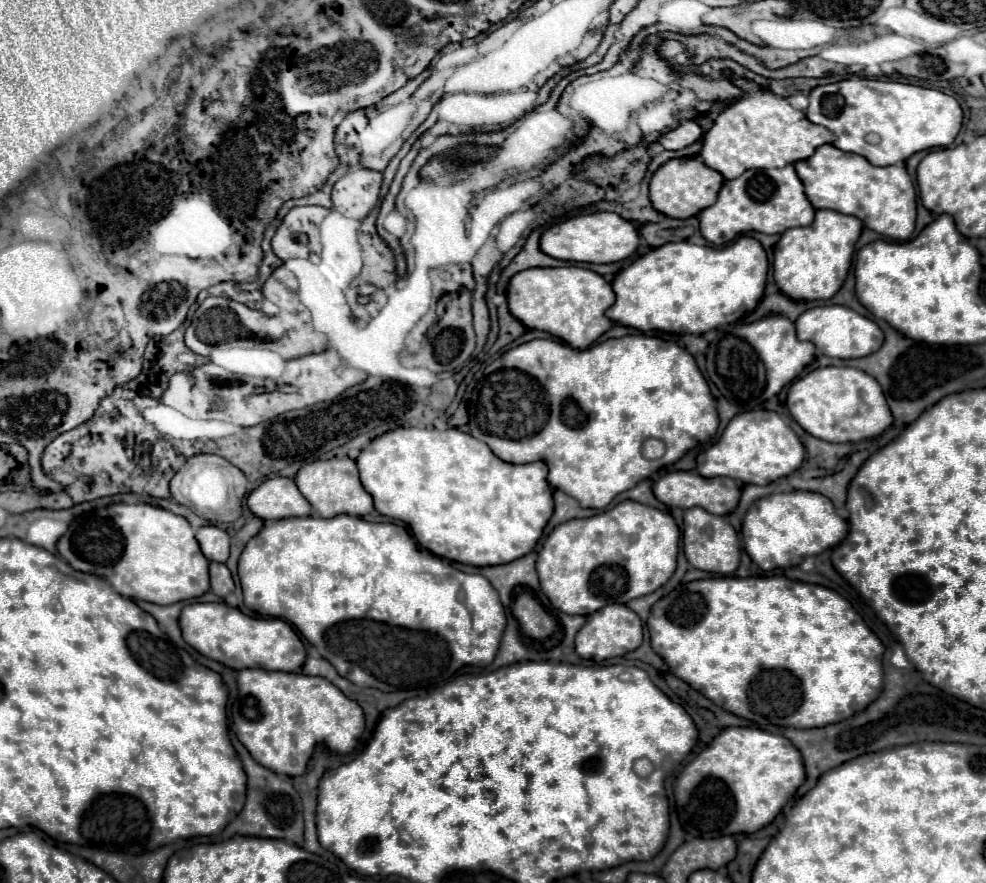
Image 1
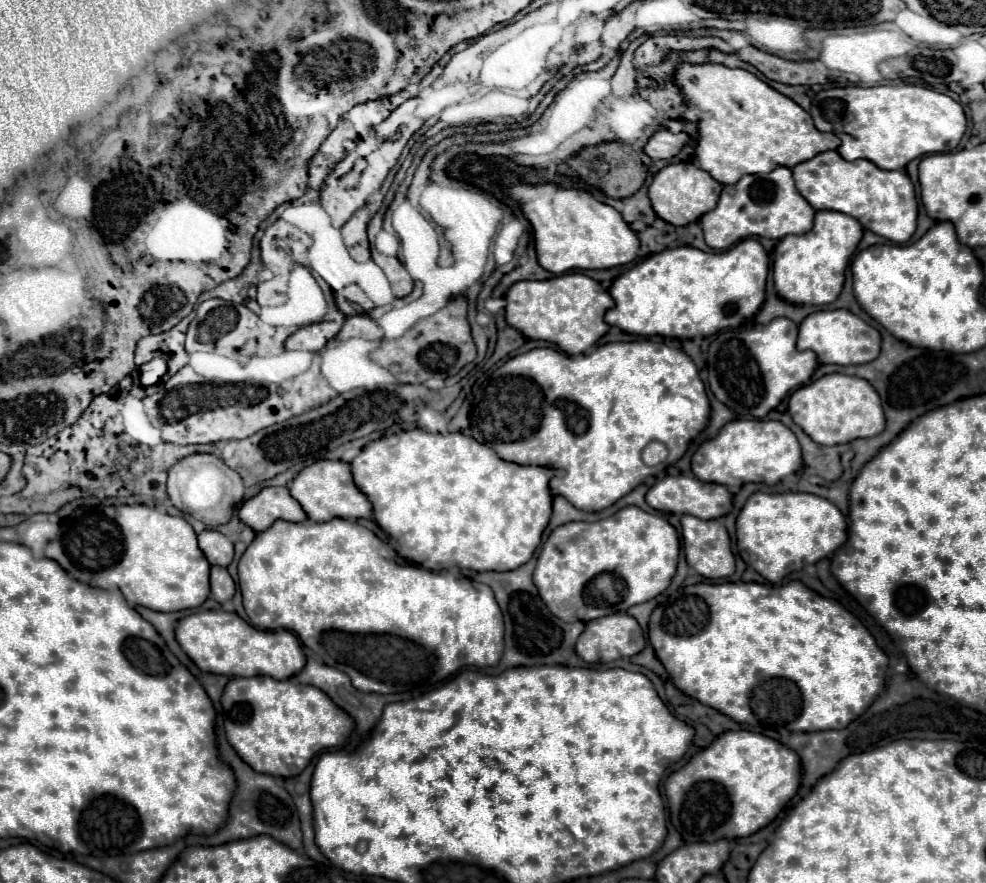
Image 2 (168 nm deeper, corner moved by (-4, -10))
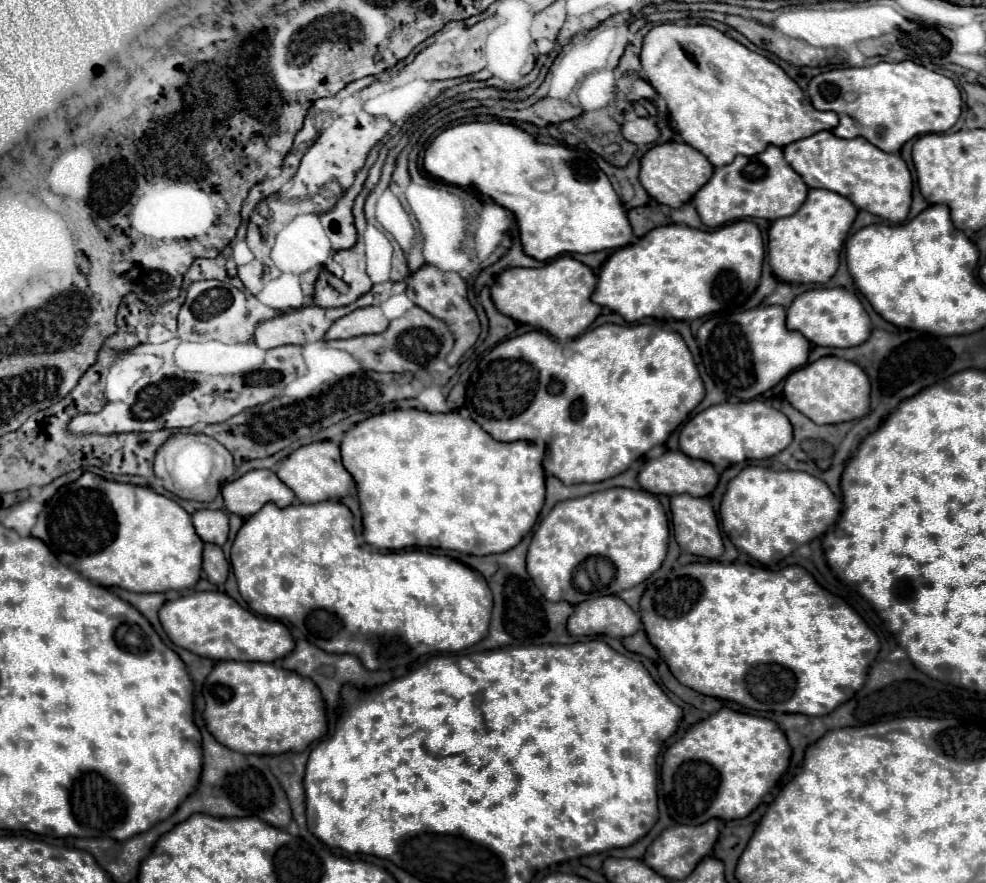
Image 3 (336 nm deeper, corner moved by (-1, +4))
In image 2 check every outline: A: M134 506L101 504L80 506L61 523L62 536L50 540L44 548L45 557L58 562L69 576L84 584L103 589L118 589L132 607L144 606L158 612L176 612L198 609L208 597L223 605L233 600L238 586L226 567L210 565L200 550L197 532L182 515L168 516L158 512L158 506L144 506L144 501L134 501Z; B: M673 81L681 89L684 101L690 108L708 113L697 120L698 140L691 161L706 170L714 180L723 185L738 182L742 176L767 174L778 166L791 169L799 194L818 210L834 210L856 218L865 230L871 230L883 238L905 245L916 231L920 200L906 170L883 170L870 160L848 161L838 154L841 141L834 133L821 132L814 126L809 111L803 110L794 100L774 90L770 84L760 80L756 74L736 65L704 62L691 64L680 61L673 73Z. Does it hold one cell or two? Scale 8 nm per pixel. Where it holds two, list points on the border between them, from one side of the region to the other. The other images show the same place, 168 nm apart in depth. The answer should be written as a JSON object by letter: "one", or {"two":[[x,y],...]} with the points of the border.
{"A":{"two":[[211,565],[208,574],[210,596]]},"B":{"two":[[836,150],[826,149],[816,153],[812,157],[800,161],[791,169]]}}

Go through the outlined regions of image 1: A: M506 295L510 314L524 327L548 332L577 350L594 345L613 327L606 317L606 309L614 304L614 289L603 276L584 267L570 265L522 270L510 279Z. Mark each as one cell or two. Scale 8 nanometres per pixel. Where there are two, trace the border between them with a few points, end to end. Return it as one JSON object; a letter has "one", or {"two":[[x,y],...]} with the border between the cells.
{"A":"one"}

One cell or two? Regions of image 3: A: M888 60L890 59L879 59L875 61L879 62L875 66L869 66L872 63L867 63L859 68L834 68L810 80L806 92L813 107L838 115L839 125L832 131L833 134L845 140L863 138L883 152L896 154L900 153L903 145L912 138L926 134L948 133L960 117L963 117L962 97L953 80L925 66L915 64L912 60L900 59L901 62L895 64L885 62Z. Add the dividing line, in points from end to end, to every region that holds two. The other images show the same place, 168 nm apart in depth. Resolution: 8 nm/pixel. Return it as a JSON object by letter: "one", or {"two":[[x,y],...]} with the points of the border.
{"A":"one"}

